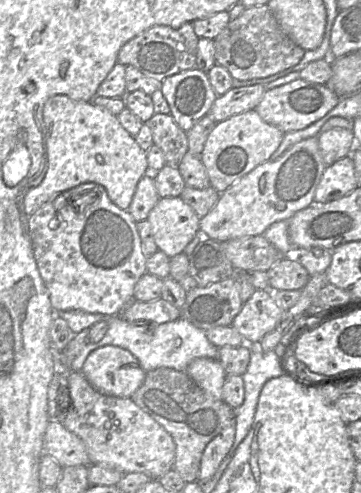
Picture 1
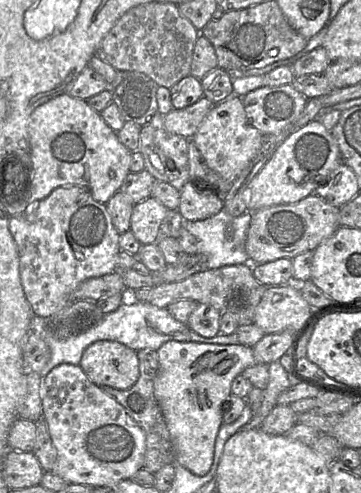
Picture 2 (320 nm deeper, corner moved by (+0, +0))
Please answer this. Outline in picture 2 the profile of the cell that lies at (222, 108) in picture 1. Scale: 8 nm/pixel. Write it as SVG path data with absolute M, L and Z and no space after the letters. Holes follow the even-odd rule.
M207 97L183 109L173 108L164 115L165 128L176 135L191 139L215 104Z

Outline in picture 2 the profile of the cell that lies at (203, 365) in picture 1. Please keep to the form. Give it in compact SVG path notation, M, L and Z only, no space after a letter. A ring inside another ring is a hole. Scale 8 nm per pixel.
M170 340L157 350L157 354L159 368L155 377L154 394L170 434L175 454L174 464L183 466L197 476L204 476L213 463L215 441L223 424L225 403L231 394L232 381L246 368L257 364L253 349L241 344L220 345Z

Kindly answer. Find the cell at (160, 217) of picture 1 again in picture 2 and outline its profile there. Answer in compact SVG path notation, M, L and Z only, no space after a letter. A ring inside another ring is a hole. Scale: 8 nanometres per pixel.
M150 196L134 205L130 231L142 245L157 243L160 226L168 212L166 206Z

